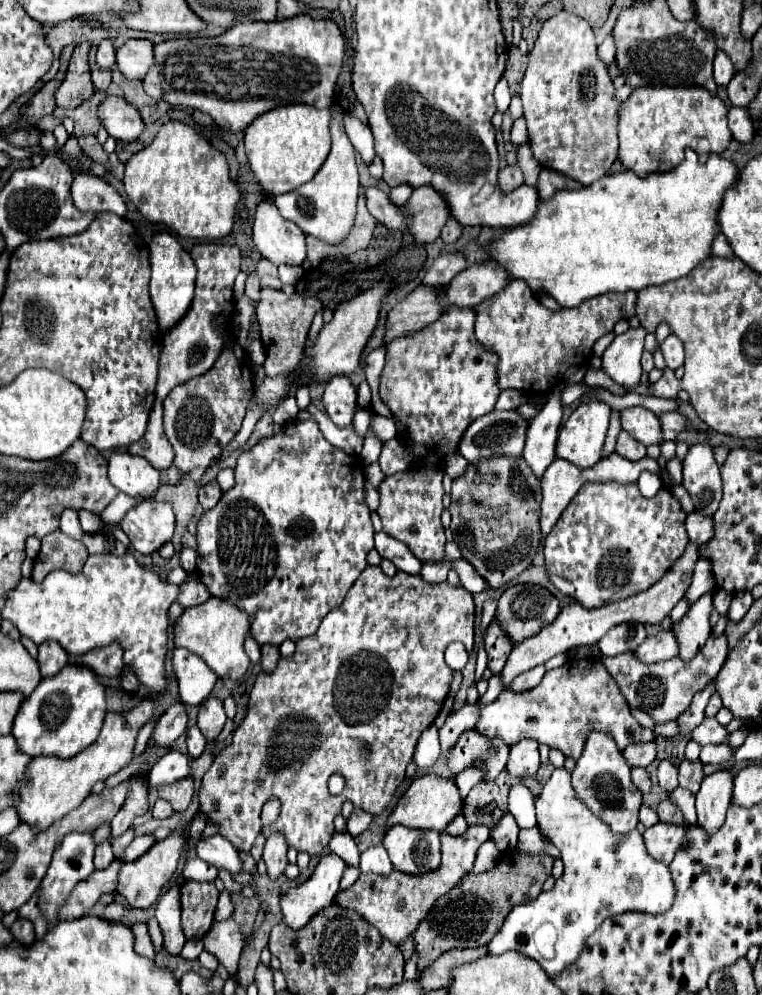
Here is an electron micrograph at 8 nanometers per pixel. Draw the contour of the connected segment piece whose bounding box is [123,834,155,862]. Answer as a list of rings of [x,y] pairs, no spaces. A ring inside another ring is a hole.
[[[145,834],[145,836],[137,836],[135,840],[129,844],[129,848],[125,850],[123,854],[123,860],[125,862],[133,862],[135,858],[139,858],[141,854],[145,854],[149,850],[149,846],[153,846],[153,836],[151,834]]]

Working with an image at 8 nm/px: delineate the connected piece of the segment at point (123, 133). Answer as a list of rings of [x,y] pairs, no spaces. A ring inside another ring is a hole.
[[[107,96],[97,106],[97,120],[115,140],[131,142],[143,132],[143,122],[137,108],[119,96]]]

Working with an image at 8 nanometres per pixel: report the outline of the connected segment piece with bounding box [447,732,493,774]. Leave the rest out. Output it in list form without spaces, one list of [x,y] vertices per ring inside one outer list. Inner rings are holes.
[[[465,732],[455,748],[449,752],[449,768],[453,774],[459,774],[465,766],[469,766],[473,760],[479,758],[487,758],[489,750],[493,748],[493,742],[487,740],[483,734],[479,732]]]

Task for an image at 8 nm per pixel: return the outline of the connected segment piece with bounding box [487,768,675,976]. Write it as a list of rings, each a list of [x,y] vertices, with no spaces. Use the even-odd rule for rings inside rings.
[[[565,768],[555,770],[551,780],[543,786],[541,794],[535,800],[535,810],[541,832],[561,852],[565,872],[561,874],[561,878],[557,878],[551,892],[541,892],[533,902],[515,906],[515,910],[509,912],[501,930],[487,944],[487,948],[491,954],[503,954],[509,950],[521,952],[537,960],[549,976],[559,976],[563,970],[567,970],[567,966],[571,966],[571,962],[575,962],[575,958],[579,958],[585,940],[601,926],[605,918],[621,912],[647,912],[647,914],[667,912],[671,902],[675,902],[675,884],[671,884],[669,868],[649,858],[639,830],[631,830],[627,834],[613,834],[607,824],[603,824],[577,800],[571,786],[571,774]]]

